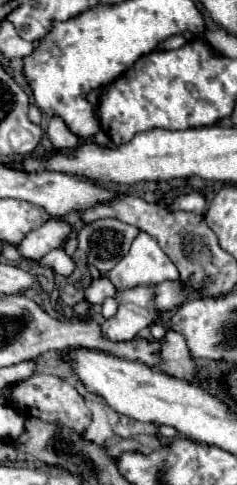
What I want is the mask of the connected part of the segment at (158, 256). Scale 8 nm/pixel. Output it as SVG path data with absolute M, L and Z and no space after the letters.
M139 232L129 254L107 276L117 290L129 290L137 286L155 288L165 280L177 280L179 272L159 248L157 240L145 232Z

